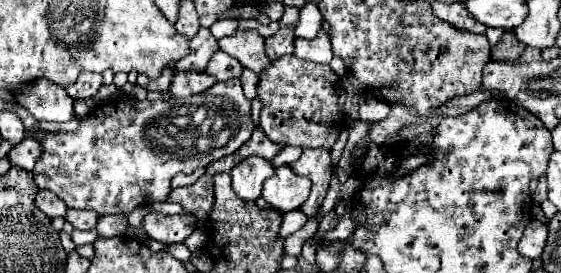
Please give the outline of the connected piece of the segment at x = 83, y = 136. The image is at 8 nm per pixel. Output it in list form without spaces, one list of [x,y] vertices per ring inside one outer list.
[[[232,78],[230,82],[216,82],[212,88],[200,92],[200,94],[194,94],[194,96],[188,96],[188,98],[170,98],[170,100],[156,100],[156,102],[150,102],[148,98],[144,100],[138,100],[136,96],[118,96],[110,102],[104,102],[100,106],[96,106],[92,112],[84,114],[84,116],[74,116],[78,120],[78,130],[76,132],[46,132],[46,130],[40,130],[40,128],[32,128],[32,138],[36,142],[40,142],[42,146],[42,156],[36,160],[36,166],[32,170],[34,174],[34,182],[38,188],[48,188],[52,190],[60,200],[66,202],[68,208],[80,208],[80,210],[94,210],[98,212],[100,216],[104,214],[128,214],[132,208],[140,206],[140,204],[148,204],[148,202],[156,202],[156,200],[166,200],[168,194],[170,194],[170,180],[178,174],[178,172],[184,172],[184,174],[192,174],[194,170],[198,168],[206,168],[210,162],[214,160],[220,160],[232,152],[236,152],[250,136],[252,136],[252,130],[256,128],[252,118],[250,118],[250,100],[246,98],[242,86],[240,86],[240,78]]]

